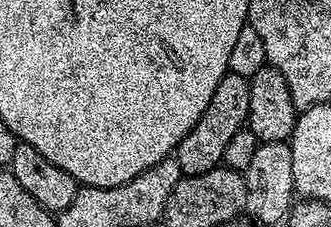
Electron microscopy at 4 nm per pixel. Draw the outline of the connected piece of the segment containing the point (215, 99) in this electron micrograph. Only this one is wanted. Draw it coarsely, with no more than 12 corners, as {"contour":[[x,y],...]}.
{"contour":[[229,71],[178,143],[183,176],[222,164],[245,125],[249,79]]}

